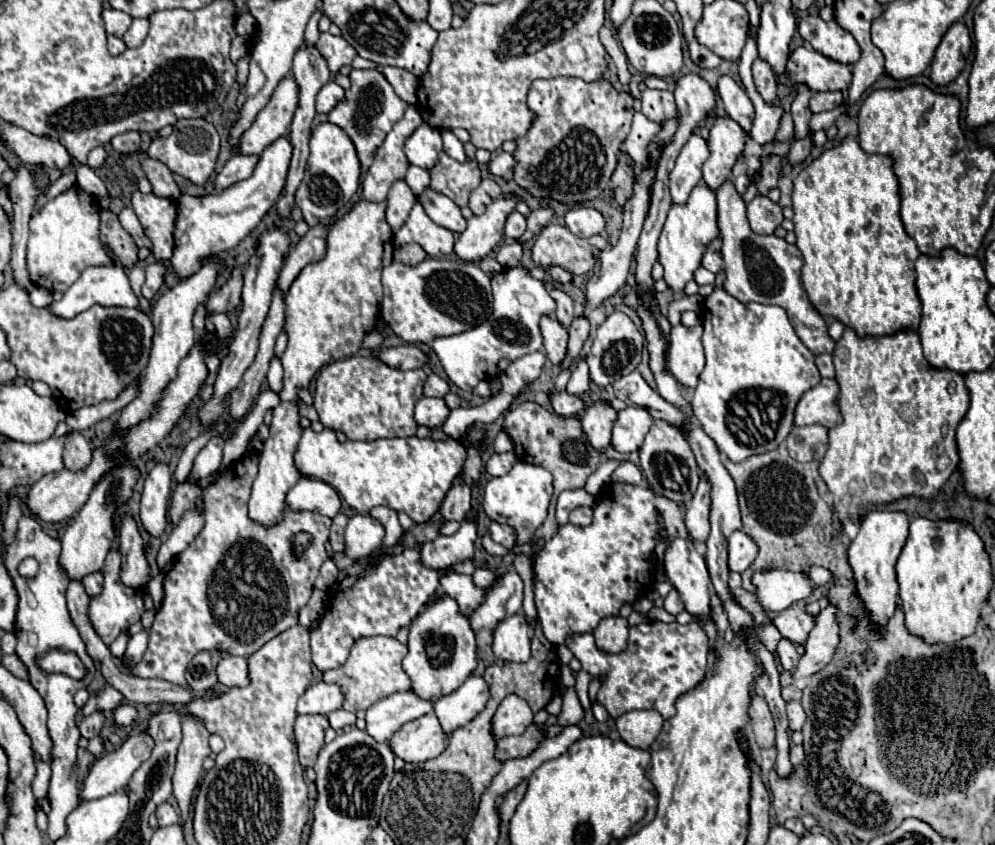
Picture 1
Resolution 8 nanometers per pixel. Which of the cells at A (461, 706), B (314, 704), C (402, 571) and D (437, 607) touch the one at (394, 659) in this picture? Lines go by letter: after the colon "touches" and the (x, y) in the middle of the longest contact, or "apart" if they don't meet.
A: apart
B: touches (340, 688)
C: touches (354, 644)
D: touches (404, 669)

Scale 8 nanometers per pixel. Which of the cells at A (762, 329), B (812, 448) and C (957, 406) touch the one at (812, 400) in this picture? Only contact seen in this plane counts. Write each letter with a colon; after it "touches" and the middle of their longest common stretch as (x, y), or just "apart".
A: touches (800, 398)
B: touches (813, 424)
C: touches (838, 404)

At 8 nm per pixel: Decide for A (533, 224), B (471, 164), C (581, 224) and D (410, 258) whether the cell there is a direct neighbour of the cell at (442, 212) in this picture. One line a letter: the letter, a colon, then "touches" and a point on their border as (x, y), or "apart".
A: apart
B: touches (446, 196)
C: apart
D: apart

